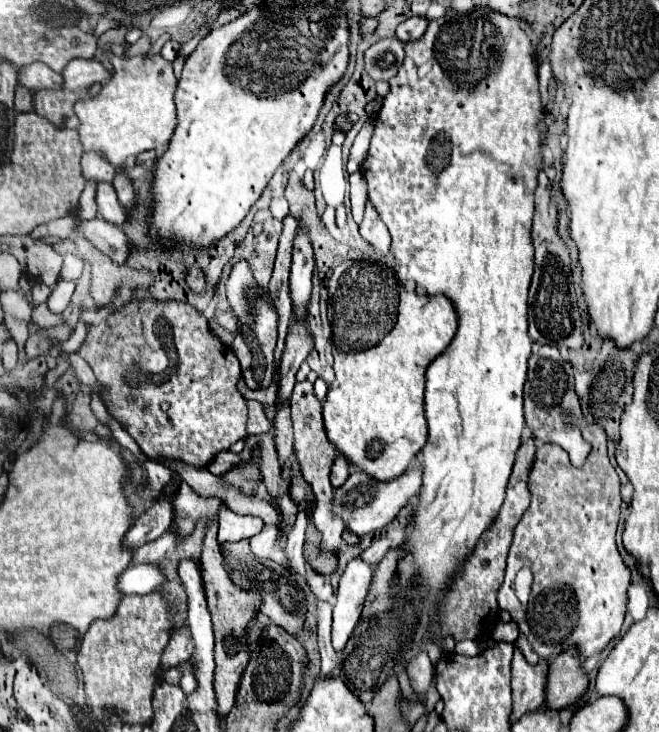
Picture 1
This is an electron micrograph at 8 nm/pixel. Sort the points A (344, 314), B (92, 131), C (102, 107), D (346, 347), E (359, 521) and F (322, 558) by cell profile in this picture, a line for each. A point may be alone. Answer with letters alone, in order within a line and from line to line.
A D
B C
E
F

